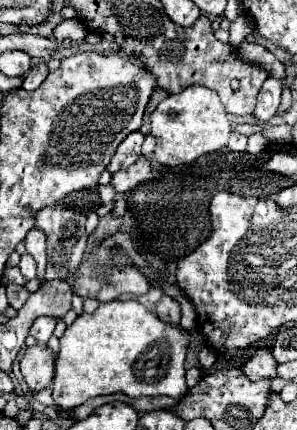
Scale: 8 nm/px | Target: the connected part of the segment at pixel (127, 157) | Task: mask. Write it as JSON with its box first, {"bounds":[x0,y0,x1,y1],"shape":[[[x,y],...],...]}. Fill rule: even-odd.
{"bounds":[108,130,144,172],"shape":[[[140,130],[128,134],[124,138],[124,142],[118,146],[116,154],[112,156],[112,162],[108,164],[108,172],[118,172],[118,170],[126,170],[130,164],[134,164],[140,158],[140,146],[144,142],[144,134]]]}

